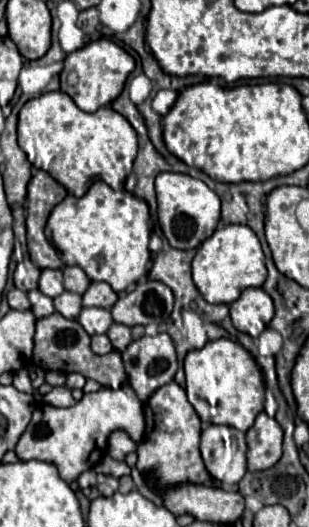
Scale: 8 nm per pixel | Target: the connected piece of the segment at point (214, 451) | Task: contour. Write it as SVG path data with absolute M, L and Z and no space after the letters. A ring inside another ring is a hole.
M209 425L201 433L200 453L208 473L226 487L238 483L246 473L246 439L238 429Z

